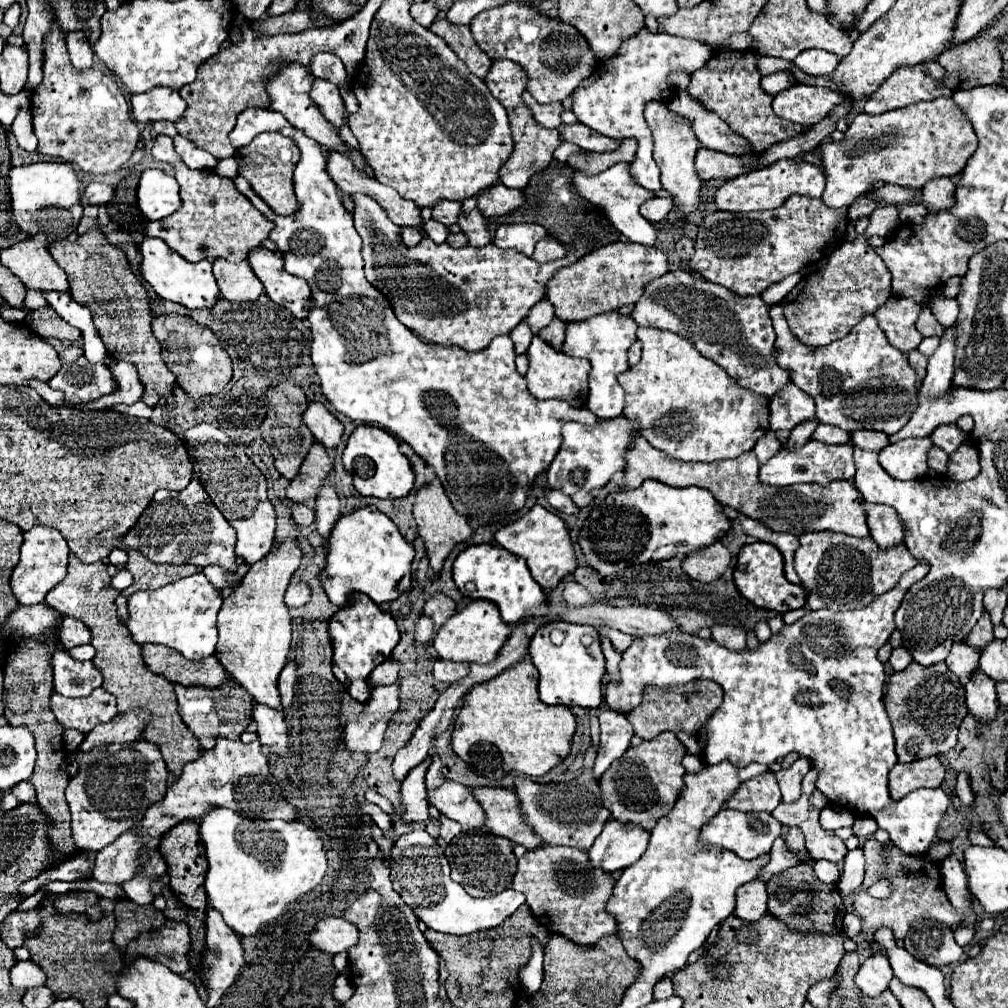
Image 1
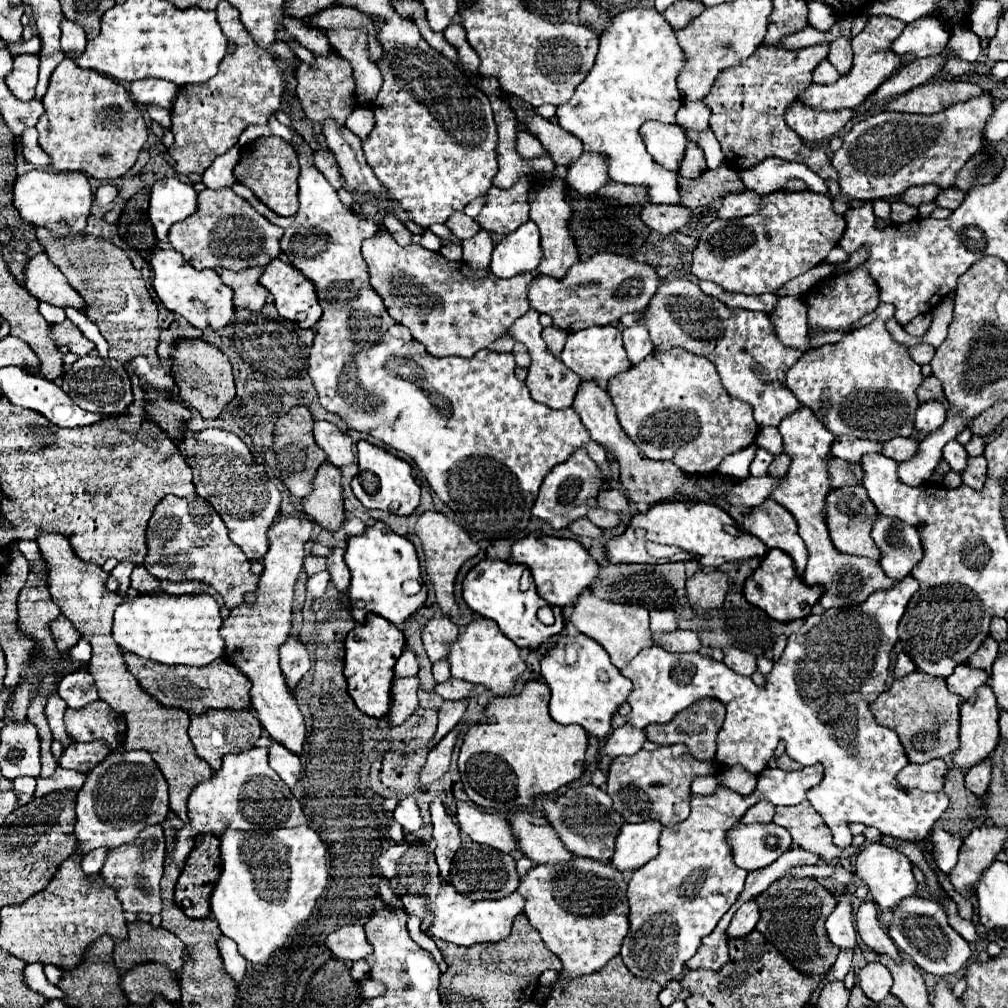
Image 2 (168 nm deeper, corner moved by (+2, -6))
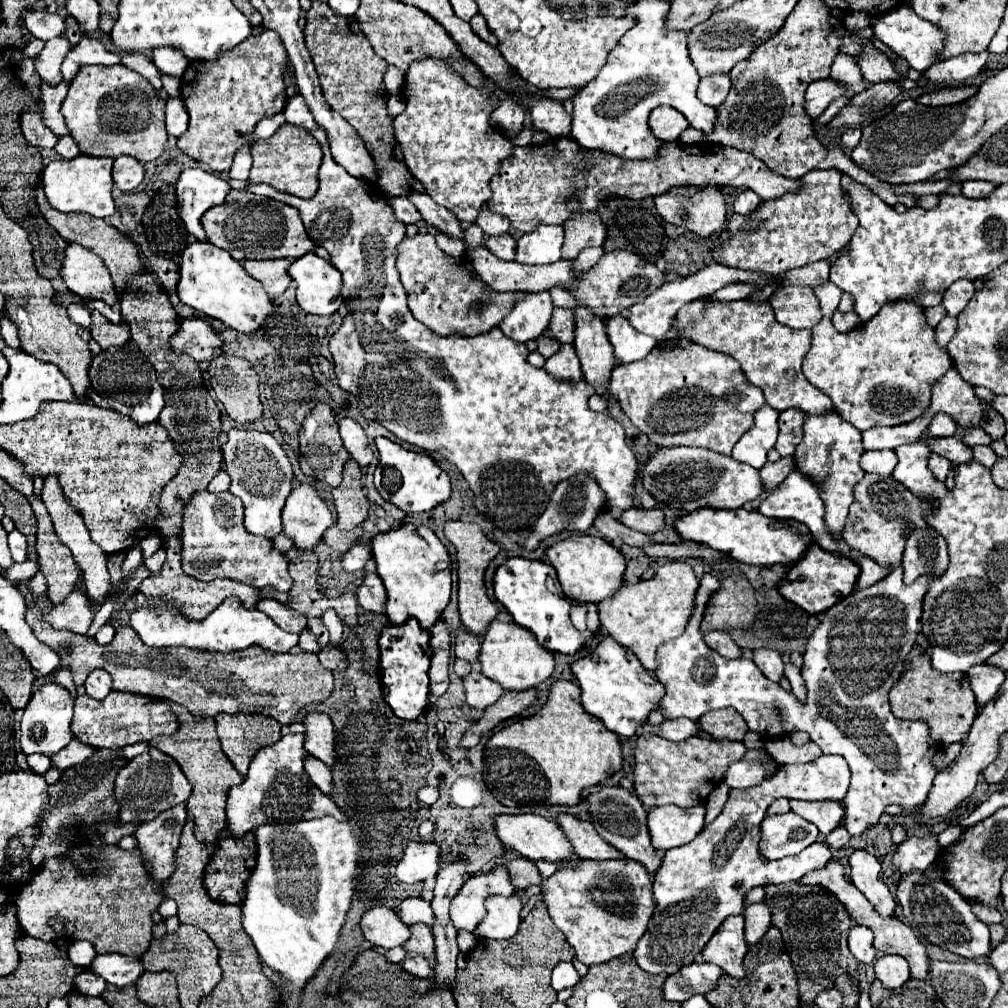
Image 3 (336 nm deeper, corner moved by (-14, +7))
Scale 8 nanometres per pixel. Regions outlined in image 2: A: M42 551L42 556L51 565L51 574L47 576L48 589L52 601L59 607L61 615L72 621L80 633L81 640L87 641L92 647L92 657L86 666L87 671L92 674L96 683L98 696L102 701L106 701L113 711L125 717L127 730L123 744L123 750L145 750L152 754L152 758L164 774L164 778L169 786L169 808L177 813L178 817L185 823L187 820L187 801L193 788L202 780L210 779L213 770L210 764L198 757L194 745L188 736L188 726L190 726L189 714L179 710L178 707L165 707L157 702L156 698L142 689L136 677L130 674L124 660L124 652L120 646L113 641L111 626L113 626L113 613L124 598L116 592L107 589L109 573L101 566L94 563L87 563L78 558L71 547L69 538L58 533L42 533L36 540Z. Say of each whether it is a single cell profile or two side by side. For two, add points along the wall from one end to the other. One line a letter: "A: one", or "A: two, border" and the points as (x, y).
A: one

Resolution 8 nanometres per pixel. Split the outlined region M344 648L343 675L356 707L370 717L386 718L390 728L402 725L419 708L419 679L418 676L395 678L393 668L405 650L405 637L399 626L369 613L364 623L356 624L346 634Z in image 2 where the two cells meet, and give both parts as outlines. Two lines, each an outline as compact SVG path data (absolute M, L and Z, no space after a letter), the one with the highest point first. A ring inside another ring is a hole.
M374 613L366 615L364 623L359 623L346 634L346 640L344 641L345 656L344 656L344 668L343 675L346 678L346 684L348 694L354 700L356 707L365 715L370 717L377 717L378 719L385 718L388 713L389 706L391 704L391 687L393 680L395 680L395 667L396 660L400 657L400 654L405 650L405 637L400 630L399 626L390 623L387 619L379 617Z
M418 676L395 678L391 687L391 704L385 718L390 728L402 725L419 708Z

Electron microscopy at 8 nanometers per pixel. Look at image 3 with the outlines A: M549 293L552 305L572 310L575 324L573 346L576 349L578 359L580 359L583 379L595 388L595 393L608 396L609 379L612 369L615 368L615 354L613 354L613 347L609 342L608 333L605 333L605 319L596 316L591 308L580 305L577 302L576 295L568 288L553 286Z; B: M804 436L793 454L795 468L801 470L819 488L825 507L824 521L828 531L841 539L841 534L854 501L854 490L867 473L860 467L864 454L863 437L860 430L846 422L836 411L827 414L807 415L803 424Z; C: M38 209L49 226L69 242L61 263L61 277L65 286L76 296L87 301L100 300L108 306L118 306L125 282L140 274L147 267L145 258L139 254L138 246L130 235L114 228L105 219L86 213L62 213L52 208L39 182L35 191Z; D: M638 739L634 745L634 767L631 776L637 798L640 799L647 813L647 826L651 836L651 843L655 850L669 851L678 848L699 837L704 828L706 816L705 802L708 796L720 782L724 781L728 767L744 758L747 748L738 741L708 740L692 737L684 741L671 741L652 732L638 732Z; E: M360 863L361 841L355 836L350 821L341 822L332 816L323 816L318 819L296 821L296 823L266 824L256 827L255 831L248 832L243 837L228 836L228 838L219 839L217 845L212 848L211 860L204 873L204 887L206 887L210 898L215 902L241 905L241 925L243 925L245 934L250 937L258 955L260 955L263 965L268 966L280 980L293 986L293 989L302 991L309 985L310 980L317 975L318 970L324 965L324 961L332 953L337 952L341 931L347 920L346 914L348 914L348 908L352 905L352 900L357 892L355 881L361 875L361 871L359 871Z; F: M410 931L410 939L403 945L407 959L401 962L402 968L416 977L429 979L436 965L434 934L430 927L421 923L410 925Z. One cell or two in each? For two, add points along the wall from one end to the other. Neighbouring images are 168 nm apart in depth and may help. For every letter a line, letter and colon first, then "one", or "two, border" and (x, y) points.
A: one
B: one
C: two, border (69, 243), (76, 242), (93, 251), (105, 265), (114, 287), (120, 293)
D: two, border (704, 804), (700, 803), (681, 807), (669, 803), (654, 806), (648, 810)
E: two, border (253, 832), (256, 845), (255, 865), (244, 884), (244, 895), (240, 902), (241, 904)
F: two, border (407, 958), (421, 954), (433, 966)

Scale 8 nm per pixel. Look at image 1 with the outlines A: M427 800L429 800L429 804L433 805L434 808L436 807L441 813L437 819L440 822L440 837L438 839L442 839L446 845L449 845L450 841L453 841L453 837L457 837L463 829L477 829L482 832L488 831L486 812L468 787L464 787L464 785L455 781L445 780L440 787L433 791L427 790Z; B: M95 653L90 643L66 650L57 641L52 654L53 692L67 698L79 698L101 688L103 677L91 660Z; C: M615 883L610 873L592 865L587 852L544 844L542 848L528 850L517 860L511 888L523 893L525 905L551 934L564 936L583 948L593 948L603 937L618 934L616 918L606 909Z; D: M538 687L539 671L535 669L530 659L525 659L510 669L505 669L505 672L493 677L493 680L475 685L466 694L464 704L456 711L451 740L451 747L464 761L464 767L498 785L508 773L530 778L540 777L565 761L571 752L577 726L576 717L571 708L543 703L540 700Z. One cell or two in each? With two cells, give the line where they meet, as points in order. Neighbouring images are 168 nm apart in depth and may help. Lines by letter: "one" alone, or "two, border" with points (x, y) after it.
A: two, border (441, 815), (443, 814), (450, 819), (456, 820), (464, 828)
B: two, border (68, 650), (67, 652), (76, 660), (90, 660)
C: one
D: one

